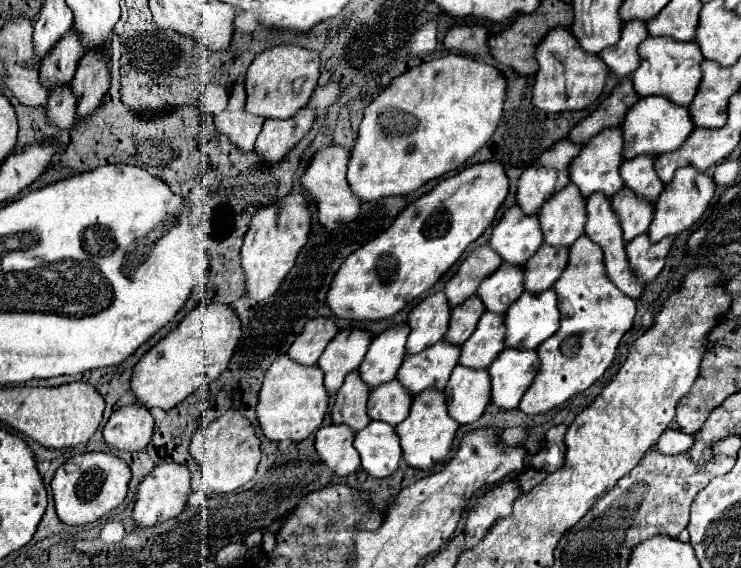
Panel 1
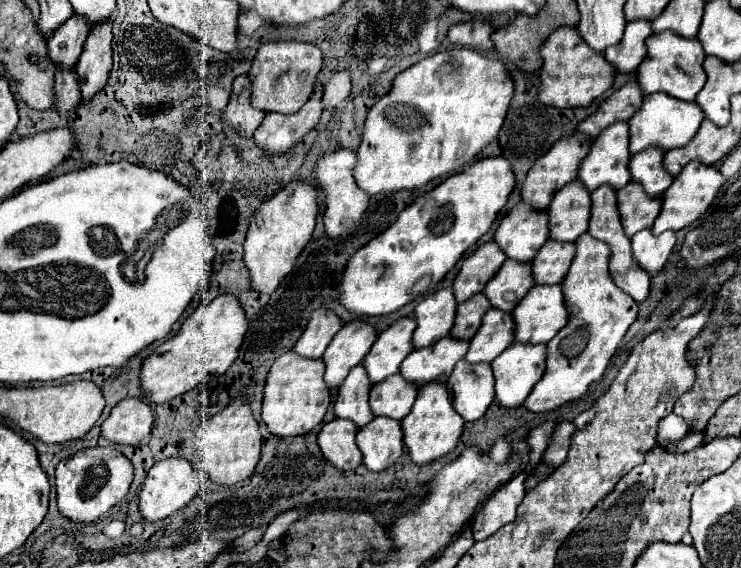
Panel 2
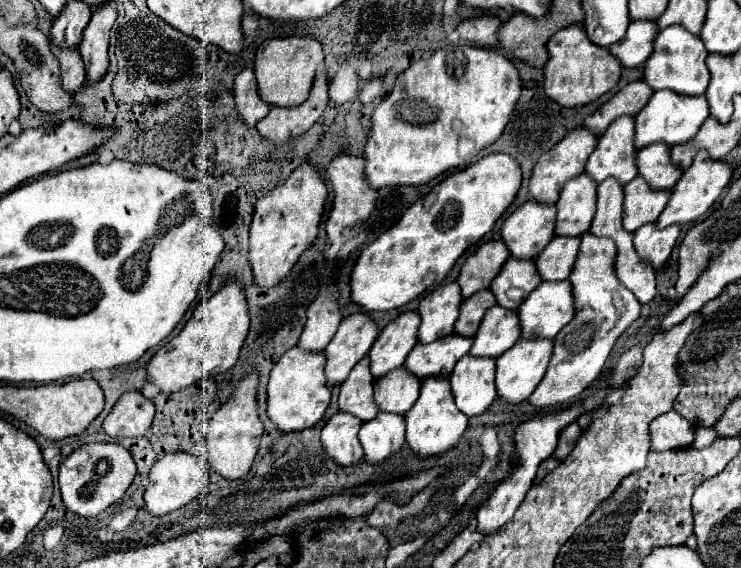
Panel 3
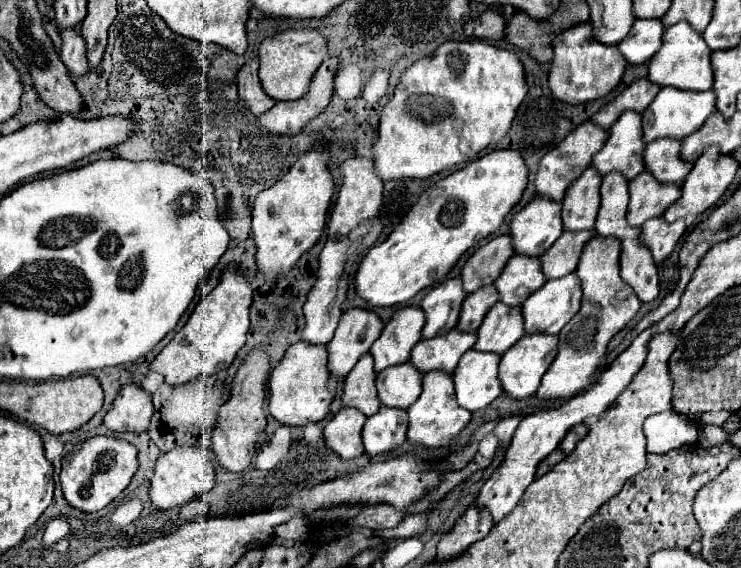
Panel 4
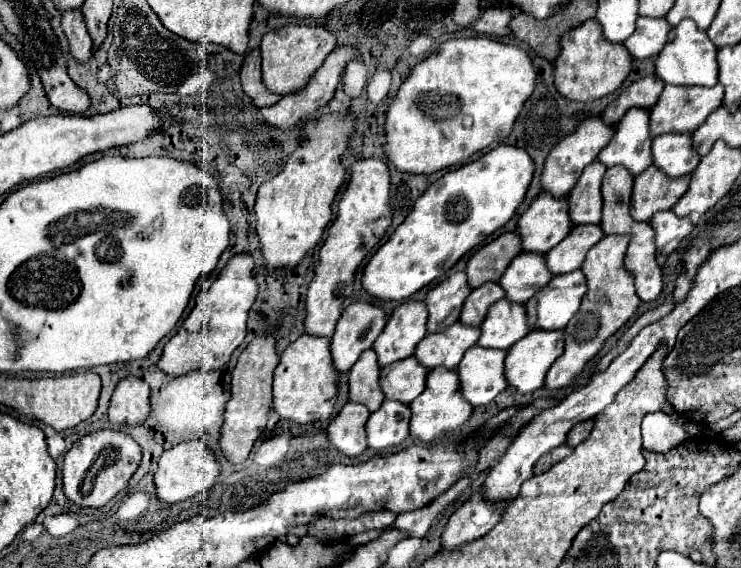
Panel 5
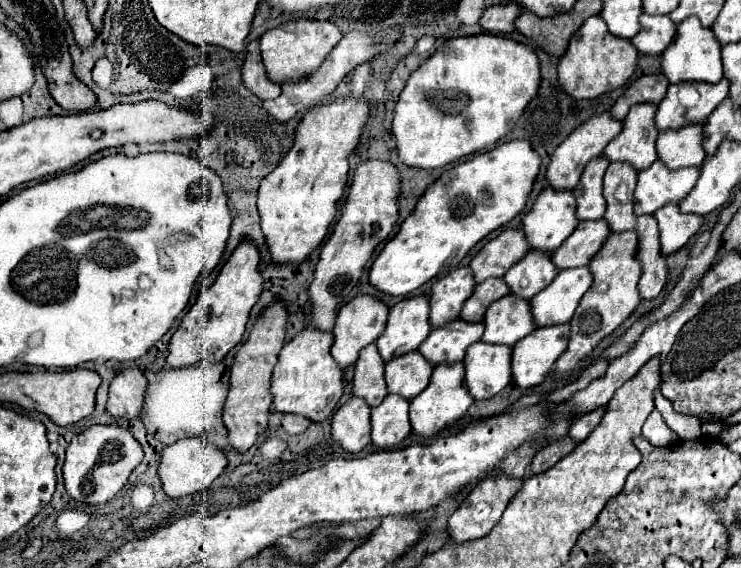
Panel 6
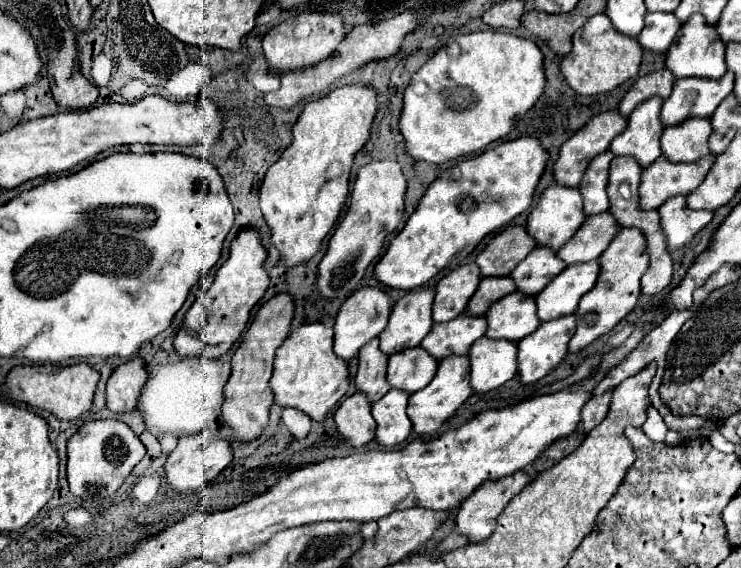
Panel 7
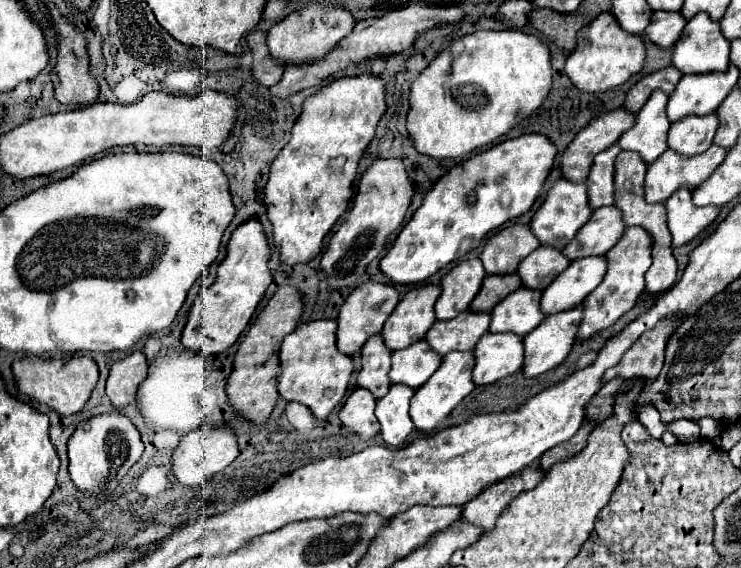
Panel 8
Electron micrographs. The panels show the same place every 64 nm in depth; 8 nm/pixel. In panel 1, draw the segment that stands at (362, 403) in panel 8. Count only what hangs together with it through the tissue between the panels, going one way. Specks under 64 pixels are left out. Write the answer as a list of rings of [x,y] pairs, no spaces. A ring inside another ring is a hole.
[[[330,424],[316,432],[316,450],[322,462],[338,476],[350,476],[360,466],[360,456],[352,442],[354,432],[342,424]]]

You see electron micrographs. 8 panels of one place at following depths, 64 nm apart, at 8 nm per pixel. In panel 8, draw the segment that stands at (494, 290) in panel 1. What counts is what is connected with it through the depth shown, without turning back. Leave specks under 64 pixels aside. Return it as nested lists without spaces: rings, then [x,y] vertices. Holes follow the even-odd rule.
[[[540,246],[520,262],[516,274],[520,276],[524,288],[544,290],[560,272],[568,268],[568,264],[570,260],[566,260],[562,250]]]

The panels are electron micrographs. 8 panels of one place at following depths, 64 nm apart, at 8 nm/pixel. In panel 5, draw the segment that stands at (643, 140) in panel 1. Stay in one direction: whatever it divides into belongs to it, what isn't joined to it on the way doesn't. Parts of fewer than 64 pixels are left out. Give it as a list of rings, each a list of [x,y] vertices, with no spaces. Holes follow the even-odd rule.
[[[716,84],[712,88],[672,88],[666,86],[658,98],[658,102],[650,108],[650,134],[690,134],[702,126],[702,122],[722,106],[722,86]]]

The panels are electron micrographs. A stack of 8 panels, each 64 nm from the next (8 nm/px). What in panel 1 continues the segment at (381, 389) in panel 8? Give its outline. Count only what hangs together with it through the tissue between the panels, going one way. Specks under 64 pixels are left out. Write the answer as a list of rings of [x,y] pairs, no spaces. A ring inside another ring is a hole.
[[[358,370],[350,372],[332,406],[332,424],[344,424],[352,432],[360,432],[366,424],[370,424],[370,418],[366,414],[368,394],[370,390],[360,380]]]

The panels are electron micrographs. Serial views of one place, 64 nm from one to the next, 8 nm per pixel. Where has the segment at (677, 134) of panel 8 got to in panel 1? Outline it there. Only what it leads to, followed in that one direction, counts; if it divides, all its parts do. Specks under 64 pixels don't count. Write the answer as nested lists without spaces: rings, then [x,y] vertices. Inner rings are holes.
[[[636,156],[636,160],[624,160],[620,166],[620,176],[626,188],[630,188],[638,198],[656,202],[656,196],[662,192],[664,184],[654,172],[652,156]]]

